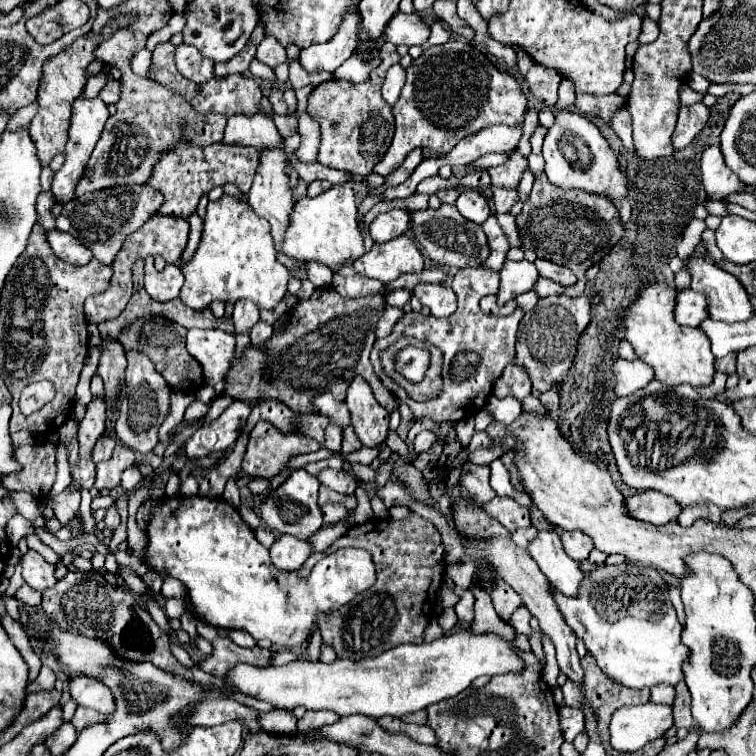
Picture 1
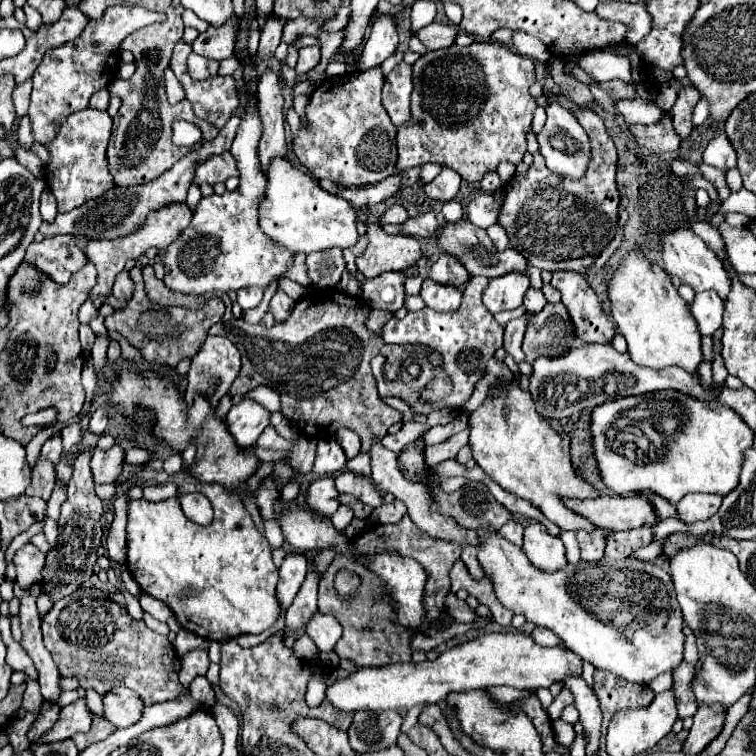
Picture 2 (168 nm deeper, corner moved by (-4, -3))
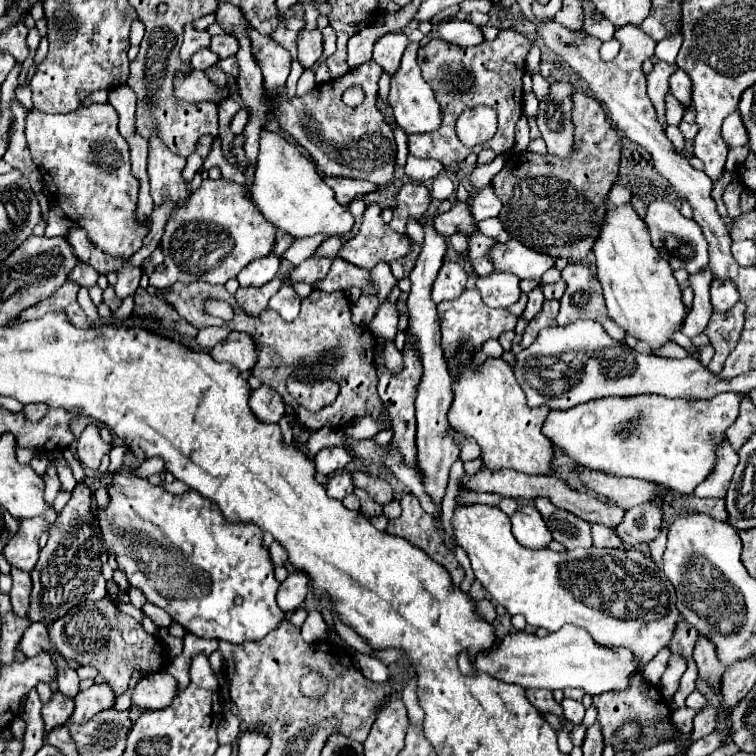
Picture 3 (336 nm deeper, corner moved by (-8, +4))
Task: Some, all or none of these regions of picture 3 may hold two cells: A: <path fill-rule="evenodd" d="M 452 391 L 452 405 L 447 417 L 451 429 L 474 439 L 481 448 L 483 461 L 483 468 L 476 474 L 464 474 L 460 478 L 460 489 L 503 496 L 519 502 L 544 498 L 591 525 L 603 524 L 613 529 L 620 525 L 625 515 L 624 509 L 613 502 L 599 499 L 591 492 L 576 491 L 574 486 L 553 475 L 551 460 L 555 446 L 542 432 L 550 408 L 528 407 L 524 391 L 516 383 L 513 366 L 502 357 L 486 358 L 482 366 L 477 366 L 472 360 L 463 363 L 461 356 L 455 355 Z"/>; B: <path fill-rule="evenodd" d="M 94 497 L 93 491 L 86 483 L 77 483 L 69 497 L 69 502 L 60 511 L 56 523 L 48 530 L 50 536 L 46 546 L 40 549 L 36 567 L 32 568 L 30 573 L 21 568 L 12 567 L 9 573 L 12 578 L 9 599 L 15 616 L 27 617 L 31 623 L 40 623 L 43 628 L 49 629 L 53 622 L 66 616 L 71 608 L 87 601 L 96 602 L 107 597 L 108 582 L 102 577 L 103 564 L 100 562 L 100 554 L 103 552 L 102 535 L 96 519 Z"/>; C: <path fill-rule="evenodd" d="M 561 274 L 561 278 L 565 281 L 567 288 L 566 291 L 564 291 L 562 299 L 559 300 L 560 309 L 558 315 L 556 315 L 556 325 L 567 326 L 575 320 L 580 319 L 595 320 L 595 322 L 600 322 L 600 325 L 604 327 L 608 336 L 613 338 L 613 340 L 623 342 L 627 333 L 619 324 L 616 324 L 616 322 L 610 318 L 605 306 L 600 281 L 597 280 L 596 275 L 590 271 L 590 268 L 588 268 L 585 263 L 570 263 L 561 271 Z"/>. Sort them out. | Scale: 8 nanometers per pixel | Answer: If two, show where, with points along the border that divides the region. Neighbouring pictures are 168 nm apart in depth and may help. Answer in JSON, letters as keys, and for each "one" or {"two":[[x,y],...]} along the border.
{"A":{"two":[[483,467],[494,470],[508,468],[516,469],[523,473],[552,475]]},"B":{"two":[[29,573],[31,587],[28,595],[27,616]]},"C":"one"}

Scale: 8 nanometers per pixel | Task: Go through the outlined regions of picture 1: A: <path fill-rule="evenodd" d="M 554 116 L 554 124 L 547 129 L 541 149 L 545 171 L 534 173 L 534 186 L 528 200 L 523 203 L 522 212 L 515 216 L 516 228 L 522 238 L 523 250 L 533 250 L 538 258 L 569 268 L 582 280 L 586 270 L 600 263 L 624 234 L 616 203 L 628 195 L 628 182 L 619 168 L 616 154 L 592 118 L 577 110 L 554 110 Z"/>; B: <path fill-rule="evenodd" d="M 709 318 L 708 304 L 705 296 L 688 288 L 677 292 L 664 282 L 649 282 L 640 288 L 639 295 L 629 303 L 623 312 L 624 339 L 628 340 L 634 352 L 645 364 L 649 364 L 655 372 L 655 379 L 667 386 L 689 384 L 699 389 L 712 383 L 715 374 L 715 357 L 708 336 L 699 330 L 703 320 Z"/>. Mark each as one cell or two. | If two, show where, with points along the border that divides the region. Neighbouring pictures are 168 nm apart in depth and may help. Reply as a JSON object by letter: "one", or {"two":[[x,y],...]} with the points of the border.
{"A":{"two":[[545,171],[545,176],[560,187],[602,193],[616,202]]},"B":{"two":[[677,292],[673,309],[674,318],[682,325],[698,328]]}}

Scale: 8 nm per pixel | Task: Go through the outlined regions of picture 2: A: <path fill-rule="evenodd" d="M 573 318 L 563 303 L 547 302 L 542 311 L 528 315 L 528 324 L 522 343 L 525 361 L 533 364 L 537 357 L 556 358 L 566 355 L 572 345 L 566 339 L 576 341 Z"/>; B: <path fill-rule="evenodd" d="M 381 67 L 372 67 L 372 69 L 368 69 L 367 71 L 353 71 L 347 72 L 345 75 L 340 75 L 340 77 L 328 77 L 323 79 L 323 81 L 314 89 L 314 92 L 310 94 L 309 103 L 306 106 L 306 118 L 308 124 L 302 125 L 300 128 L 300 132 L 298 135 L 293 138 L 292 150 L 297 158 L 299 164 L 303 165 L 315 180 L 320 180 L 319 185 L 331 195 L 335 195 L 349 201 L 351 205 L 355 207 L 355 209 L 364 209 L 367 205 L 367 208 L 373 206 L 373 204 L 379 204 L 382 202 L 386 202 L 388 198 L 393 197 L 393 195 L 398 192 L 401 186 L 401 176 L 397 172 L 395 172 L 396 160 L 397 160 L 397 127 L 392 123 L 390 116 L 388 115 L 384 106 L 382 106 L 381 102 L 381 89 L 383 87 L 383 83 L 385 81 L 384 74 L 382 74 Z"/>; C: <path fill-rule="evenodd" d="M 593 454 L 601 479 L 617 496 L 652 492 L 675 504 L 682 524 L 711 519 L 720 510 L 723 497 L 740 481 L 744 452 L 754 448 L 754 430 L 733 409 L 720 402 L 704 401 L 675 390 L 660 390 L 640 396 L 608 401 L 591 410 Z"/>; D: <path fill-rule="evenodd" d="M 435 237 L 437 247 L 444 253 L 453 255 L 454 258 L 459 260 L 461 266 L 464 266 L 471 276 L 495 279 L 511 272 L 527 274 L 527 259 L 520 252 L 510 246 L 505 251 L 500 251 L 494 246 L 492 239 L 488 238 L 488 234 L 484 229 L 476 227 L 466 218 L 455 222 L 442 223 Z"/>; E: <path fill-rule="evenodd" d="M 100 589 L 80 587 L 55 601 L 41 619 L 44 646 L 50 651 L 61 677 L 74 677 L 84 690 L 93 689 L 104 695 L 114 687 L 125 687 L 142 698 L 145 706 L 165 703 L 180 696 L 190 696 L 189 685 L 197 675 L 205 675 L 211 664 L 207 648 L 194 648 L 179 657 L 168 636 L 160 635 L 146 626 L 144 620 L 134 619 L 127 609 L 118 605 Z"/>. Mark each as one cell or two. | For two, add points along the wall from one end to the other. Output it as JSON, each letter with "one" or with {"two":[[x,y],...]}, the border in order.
{"A":"one","B":{"two":[[394,171],[375,183],[357,186],[344,186],[329,179],[320,180]]},"C":{"two":[[722,497],[716,493],[697,490],[687,492],[675,504]]},"D":"one","E":{"two":[[180,657],[179,680],[187,686]]}}

